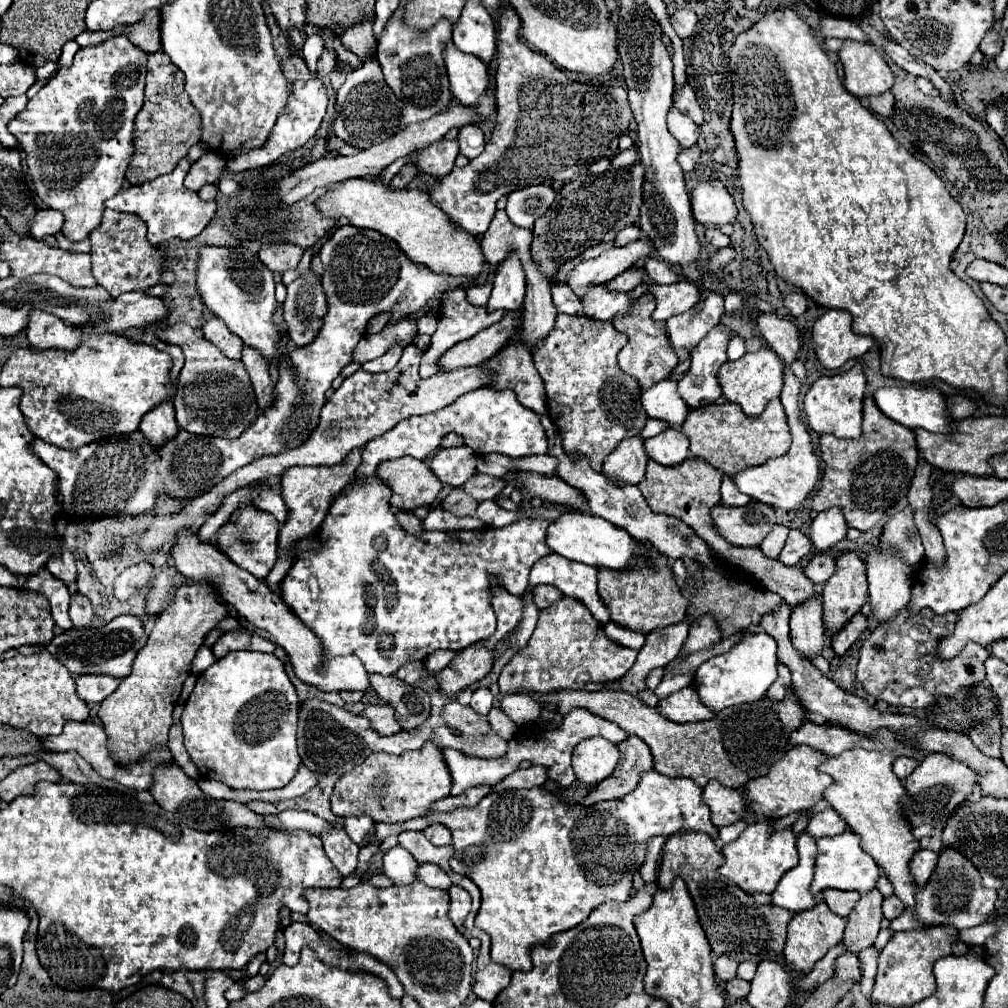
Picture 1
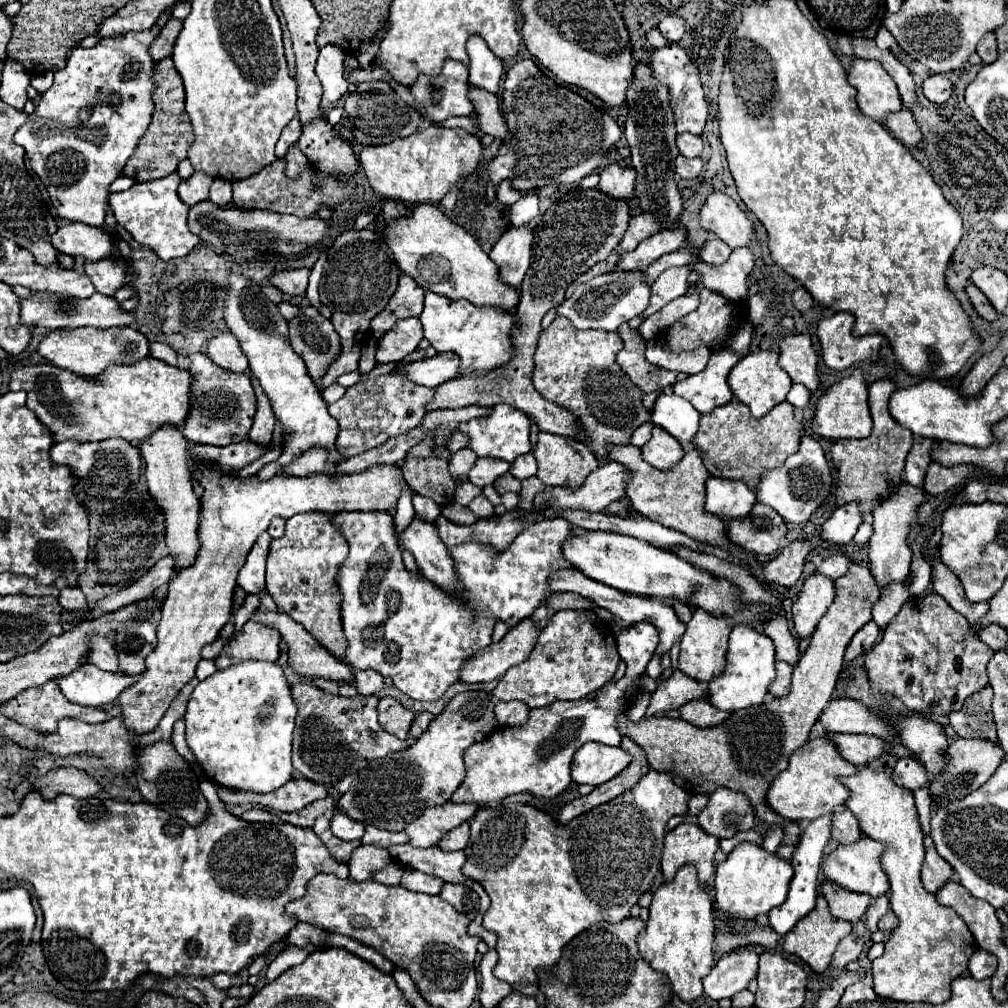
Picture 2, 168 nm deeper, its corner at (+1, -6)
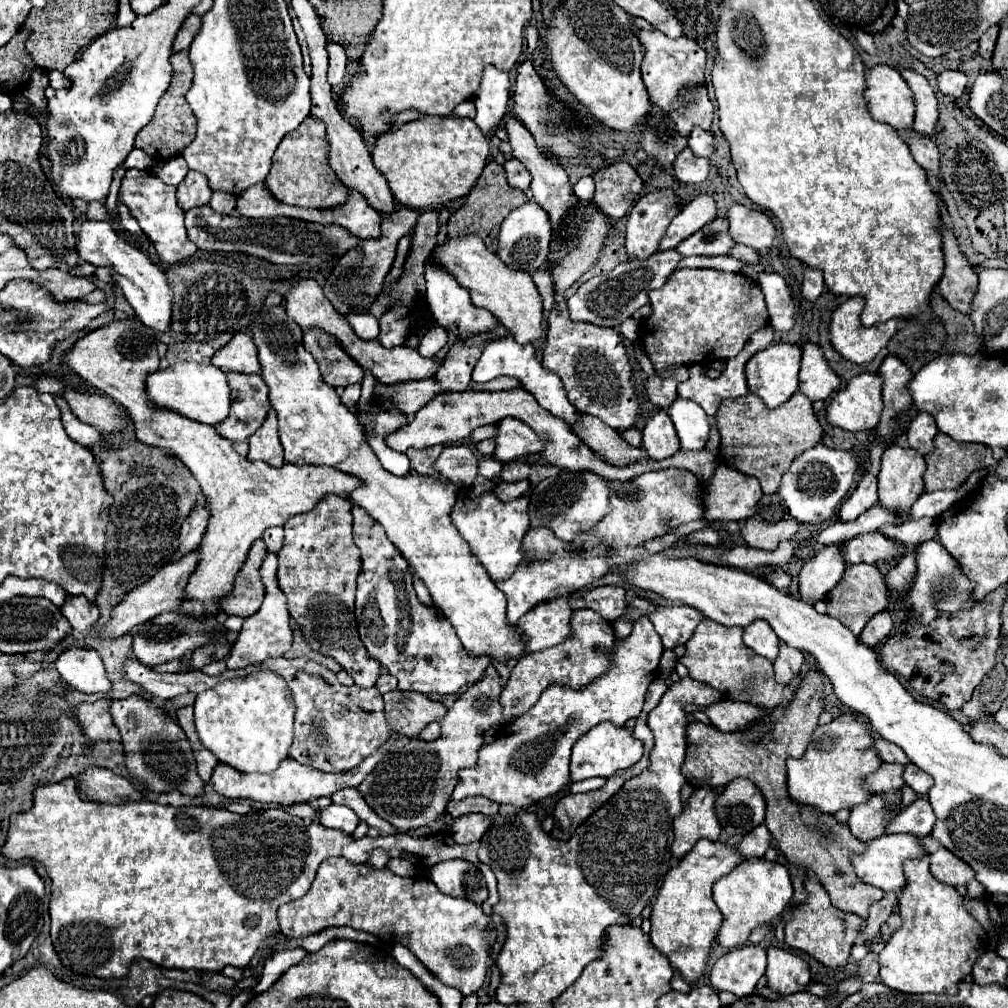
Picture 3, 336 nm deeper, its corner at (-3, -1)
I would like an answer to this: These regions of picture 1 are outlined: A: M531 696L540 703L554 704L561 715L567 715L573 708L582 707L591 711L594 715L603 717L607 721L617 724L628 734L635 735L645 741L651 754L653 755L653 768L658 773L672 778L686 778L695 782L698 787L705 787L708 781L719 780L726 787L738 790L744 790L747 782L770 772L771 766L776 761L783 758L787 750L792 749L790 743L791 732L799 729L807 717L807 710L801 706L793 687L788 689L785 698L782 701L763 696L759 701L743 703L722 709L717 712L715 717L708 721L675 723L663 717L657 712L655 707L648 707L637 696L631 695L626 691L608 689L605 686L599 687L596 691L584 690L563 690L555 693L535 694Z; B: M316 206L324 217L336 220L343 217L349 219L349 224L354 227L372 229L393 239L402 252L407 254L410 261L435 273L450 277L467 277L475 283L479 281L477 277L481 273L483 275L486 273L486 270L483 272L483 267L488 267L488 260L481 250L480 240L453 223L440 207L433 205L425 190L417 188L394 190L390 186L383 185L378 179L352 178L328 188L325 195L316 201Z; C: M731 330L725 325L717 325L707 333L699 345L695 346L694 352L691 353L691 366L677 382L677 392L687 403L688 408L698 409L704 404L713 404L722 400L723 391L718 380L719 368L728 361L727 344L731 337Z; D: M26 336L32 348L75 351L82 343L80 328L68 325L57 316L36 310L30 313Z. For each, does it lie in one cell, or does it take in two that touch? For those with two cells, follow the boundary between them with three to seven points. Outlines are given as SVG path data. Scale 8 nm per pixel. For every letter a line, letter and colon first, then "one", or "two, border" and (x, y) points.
A: one
B: one
C: one
D: one

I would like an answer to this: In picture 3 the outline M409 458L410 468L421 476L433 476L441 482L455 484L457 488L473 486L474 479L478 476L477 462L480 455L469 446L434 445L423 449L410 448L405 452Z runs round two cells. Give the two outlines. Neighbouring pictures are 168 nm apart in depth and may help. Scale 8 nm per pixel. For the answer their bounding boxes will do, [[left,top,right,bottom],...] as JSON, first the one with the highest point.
[[405,445,447,483],[432,445,480,488]]

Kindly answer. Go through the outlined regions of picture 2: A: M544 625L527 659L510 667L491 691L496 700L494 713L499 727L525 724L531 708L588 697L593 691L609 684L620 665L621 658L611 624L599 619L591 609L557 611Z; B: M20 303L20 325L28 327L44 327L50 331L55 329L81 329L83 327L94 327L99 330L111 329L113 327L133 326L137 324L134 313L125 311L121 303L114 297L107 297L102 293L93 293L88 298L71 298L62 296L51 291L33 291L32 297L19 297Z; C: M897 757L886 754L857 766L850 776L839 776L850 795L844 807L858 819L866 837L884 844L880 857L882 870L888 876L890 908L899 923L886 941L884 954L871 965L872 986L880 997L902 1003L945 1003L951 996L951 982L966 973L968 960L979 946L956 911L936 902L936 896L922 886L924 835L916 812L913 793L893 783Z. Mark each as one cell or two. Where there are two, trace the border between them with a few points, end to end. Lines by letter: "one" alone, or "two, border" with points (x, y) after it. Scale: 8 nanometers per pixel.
A: two, border (496, 701), (498, 699), (517, 699), (523, 701), (530, 708)
B: one
C: one

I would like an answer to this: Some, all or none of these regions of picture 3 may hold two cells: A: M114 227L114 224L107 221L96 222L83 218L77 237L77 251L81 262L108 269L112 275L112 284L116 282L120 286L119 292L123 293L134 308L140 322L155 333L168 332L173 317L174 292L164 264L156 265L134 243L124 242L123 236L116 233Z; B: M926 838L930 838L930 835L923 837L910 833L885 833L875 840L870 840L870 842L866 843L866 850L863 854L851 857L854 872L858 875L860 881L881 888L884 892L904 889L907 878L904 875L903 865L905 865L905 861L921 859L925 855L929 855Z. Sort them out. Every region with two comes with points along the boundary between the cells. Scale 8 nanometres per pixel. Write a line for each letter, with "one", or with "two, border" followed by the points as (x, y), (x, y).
A: one
B: one

